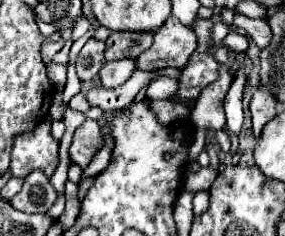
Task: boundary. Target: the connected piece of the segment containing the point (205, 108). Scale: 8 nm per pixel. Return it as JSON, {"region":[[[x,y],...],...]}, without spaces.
{"region":[[[221,65],[221,77],[217,83],[209,85],[209,89],[203,89],[195,107],[191,109],[191,123],[195,127],[207,127],[207,129],[223,129],[225,127],[225,111],[223,111],[223,99],[233,83],[233,75],[229,73],[227,65]]]}

